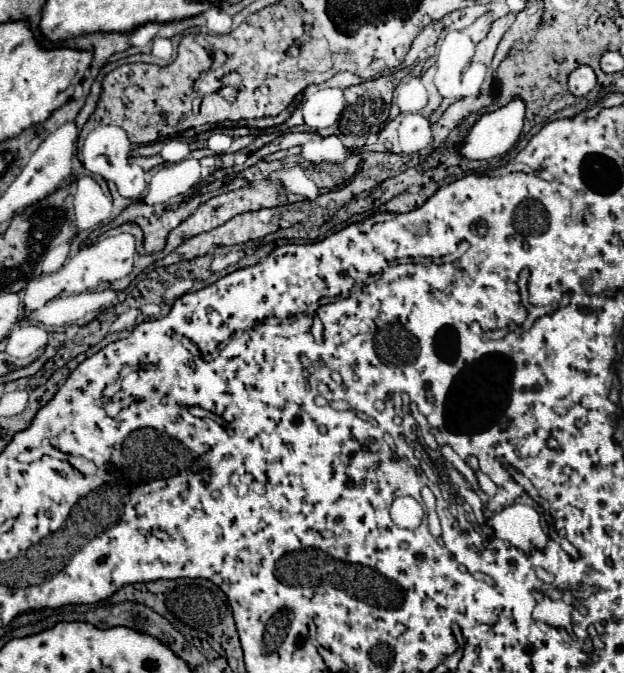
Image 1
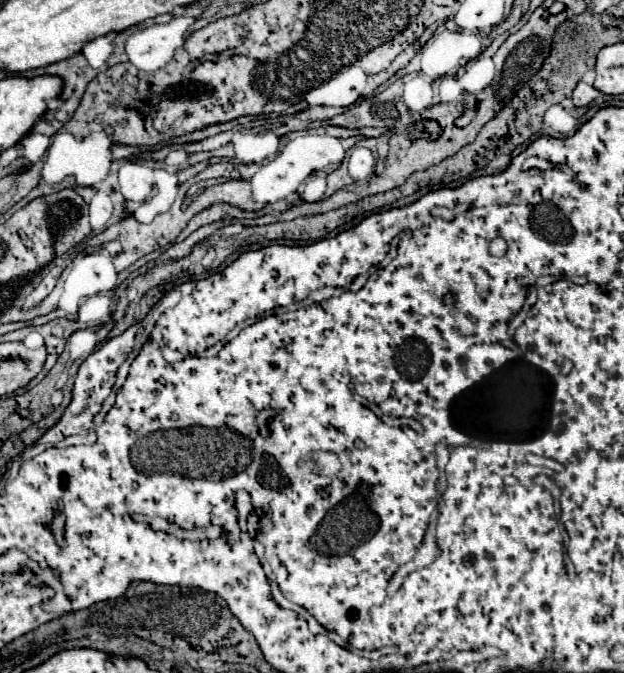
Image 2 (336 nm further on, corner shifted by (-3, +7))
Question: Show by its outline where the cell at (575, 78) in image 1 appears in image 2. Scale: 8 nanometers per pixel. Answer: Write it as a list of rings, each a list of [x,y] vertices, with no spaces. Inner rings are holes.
[[[579,81],[577,83],[577,87],[573,89],[573,105],[577,105],[577,107],[585,107],[585,105],[589,105],[593,99],[597,99],[599,97],[599,91],[593,87],[593,85],[587,85],[587,83],[583,83],[583,81]]]

